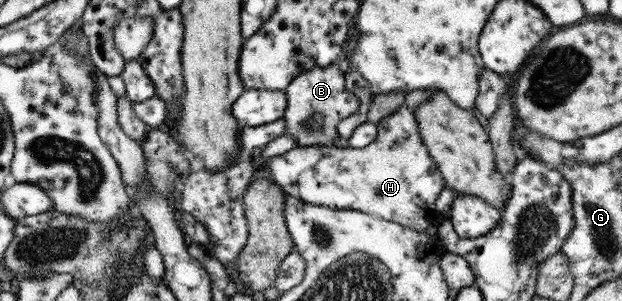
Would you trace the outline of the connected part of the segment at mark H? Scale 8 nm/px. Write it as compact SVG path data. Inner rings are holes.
M424 88L407 92L403 104L376 125L376 139L363 148L341 148L336 145L305 145L292 148L285 153L271 157L266 168L273 174L273 180L281 185L283 191L299 200L317 206L337 210L357 210L401 224L404 228L425 233L427 228L438 228L444 224L445 217L437 210L436 200L446 186L433 157L421 139L419 123L415 119L415 110L427 102L437 89Z

